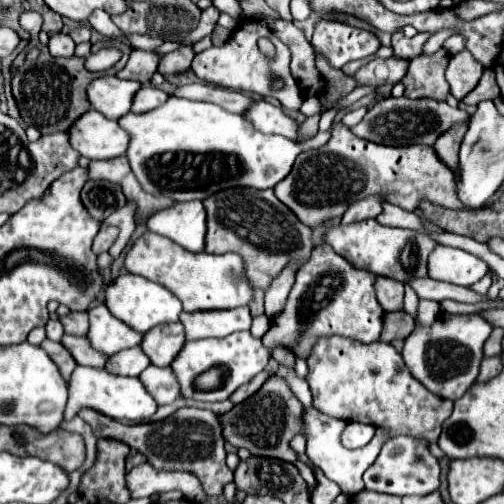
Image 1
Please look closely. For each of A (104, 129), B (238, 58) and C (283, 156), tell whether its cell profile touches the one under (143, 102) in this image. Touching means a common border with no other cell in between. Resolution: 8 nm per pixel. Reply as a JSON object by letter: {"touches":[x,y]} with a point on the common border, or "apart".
{"A":"apart","B":"apart","C":{"touches":[151,109]}}

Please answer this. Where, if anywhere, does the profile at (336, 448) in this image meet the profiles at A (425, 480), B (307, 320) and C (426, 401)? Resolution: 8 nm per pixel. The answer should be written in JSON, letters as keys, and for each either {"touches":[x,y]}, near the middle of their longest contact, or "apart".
{"A":{"touches":[372,463]},"B":"apart","C":{"touches":[329,415]}}

